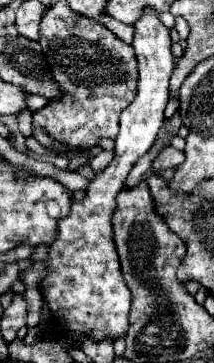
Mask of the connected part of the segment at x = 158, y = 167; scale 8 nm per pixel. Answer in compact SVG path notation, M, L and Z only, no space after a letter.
M167 147L153 161L153 171L159 173L159 171L165 171L165 169L175 169L175 167L179 167L183 163L183 159L185 159L183 151L177 151L173 147Z

